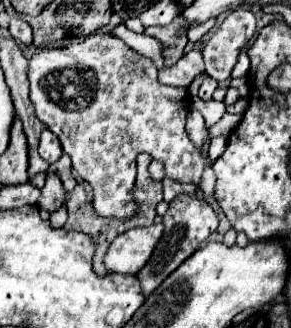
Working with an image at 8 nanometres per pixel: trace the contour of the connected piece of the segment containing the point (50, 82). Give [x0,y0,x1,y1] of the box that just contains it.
[28,33,212,219]

